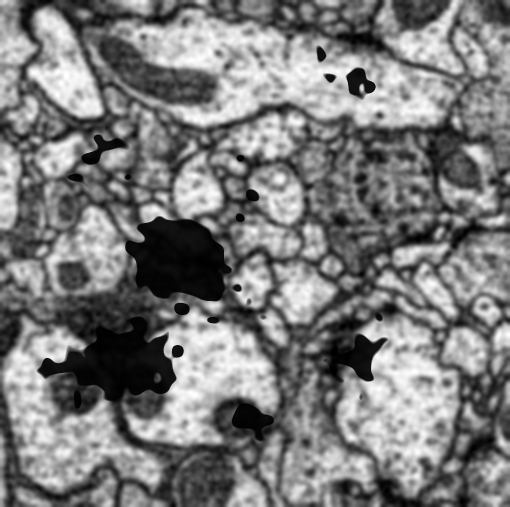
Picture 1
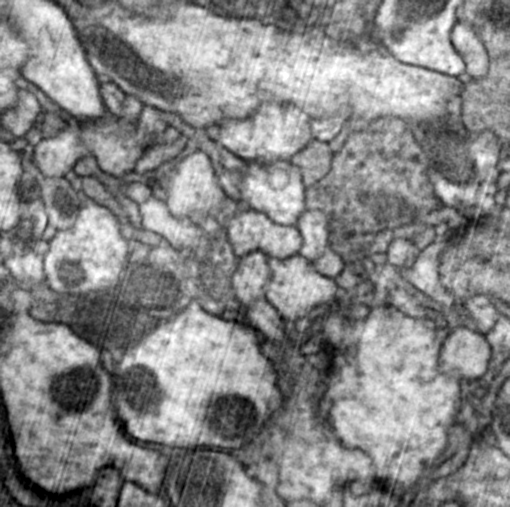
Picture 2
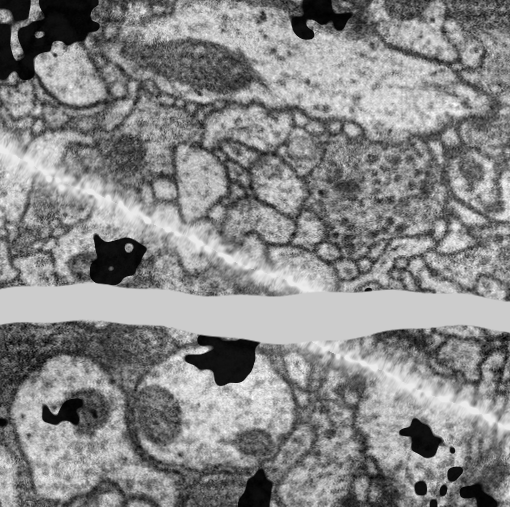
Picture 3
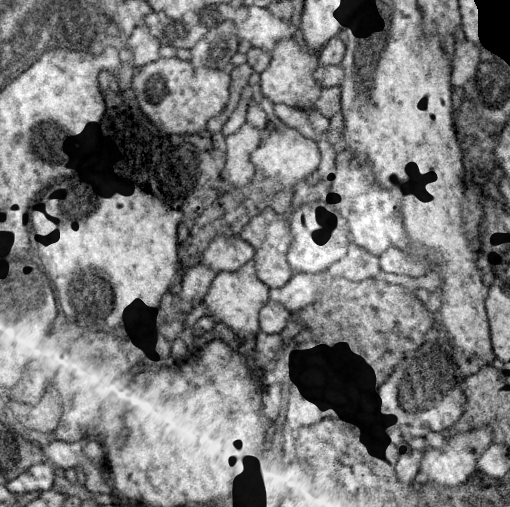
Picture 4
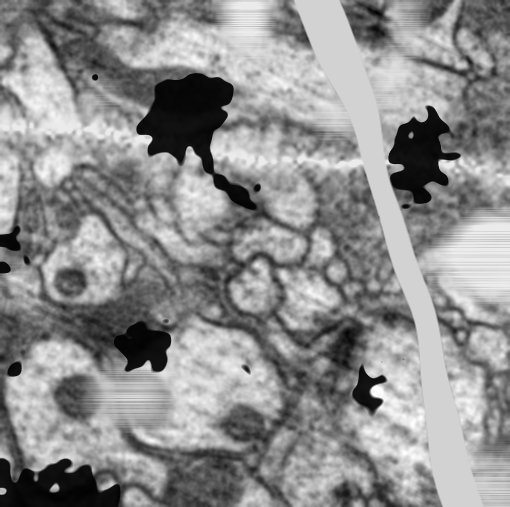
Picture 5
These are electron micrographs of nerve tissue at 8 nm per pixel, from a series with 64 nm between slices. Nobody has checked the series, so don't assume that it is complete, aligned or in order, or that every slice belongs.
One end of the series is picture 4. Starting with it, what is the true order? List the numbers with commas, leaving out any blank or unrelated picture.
4, 2, 1, 5, 3

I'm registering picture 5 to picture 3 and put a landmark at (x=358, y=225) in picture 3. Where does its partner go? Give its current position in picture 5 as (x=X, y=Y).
(x=369, y=244)

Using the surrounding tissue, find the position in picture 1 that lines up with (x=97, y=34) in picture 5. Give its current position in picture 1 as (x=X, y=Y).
(x=122, y=32)

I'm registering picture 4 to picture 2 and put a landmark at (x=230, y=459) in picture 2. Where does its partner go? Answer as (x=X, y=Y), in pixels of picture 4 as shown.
(x=52, y=315)

